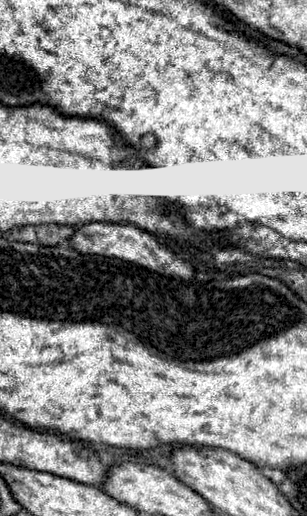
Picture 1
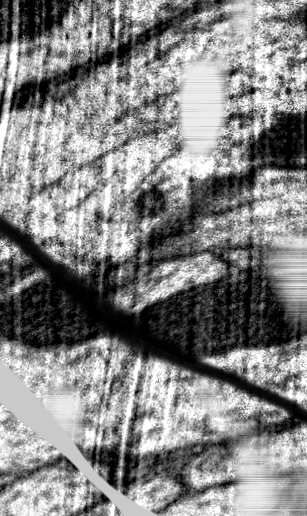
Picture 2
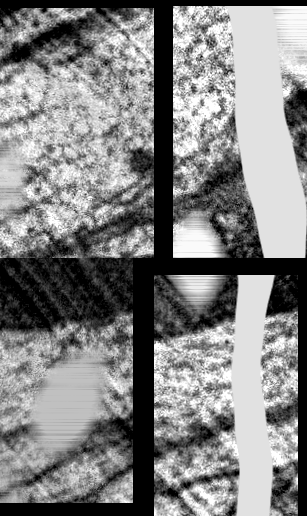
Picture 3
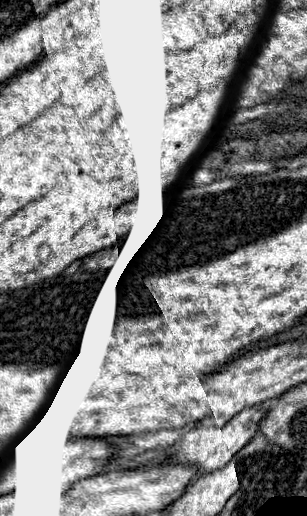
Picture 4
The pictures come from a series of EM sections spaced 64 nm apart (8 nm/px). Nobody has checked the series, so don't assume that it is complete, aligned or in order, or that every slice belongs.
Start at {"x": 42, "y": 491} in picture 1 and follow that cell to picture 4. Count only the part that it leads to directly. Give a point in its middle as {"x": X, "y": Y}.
{"x": 209, "y": 495}

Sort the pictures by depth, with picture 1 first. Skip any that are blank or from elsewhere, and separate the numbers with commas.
1, 2, 3, 4

